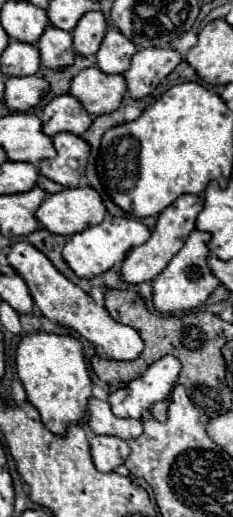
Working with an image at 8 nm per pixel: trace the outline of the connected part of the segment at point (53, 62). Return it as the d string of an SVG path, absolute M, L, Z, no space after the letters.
M46 27L38 41L40 61L48 69L62 69L74 63L72 35L68 31L58 31L56 27Z

